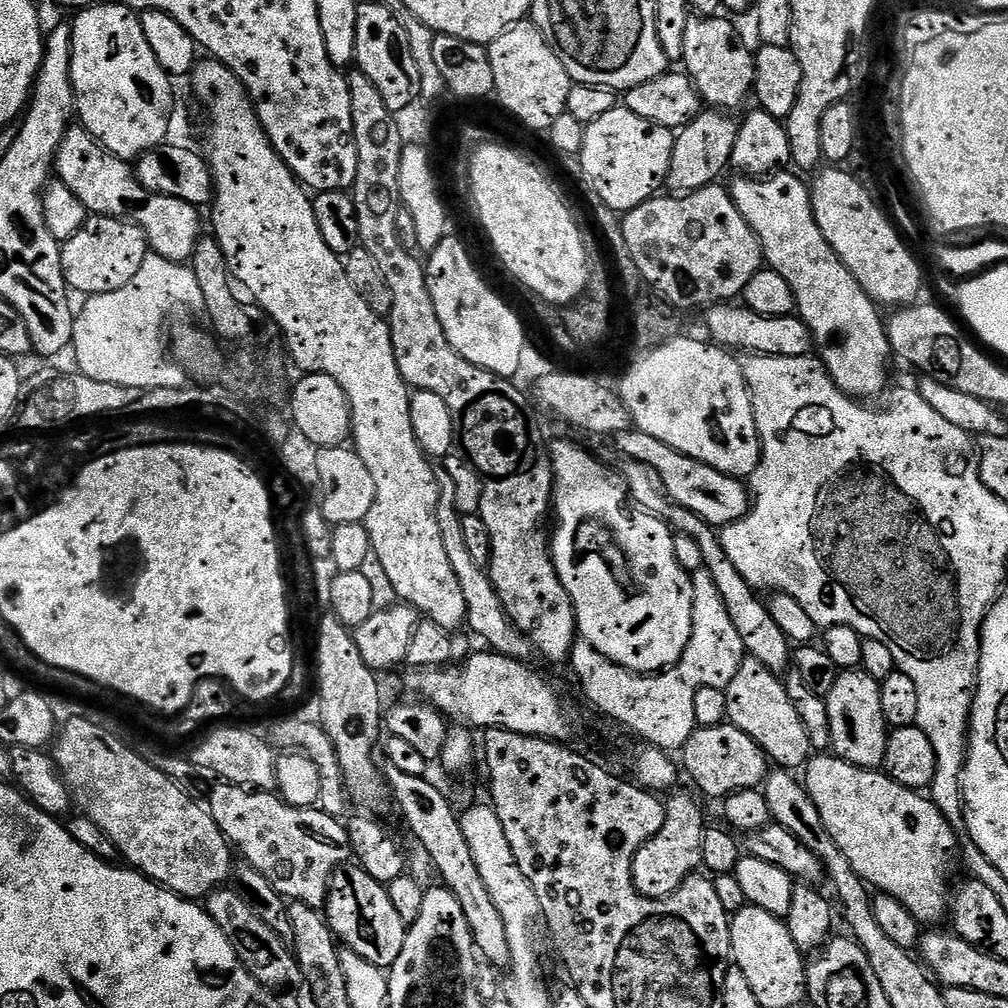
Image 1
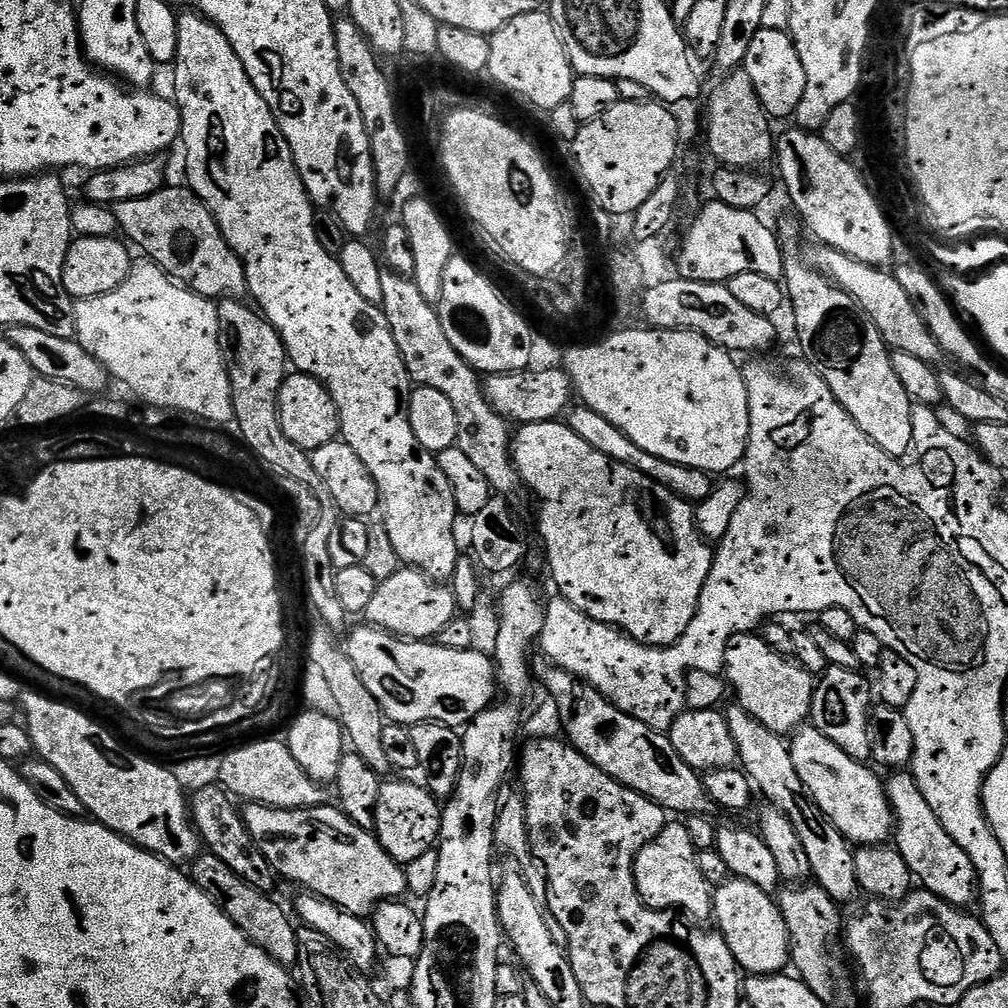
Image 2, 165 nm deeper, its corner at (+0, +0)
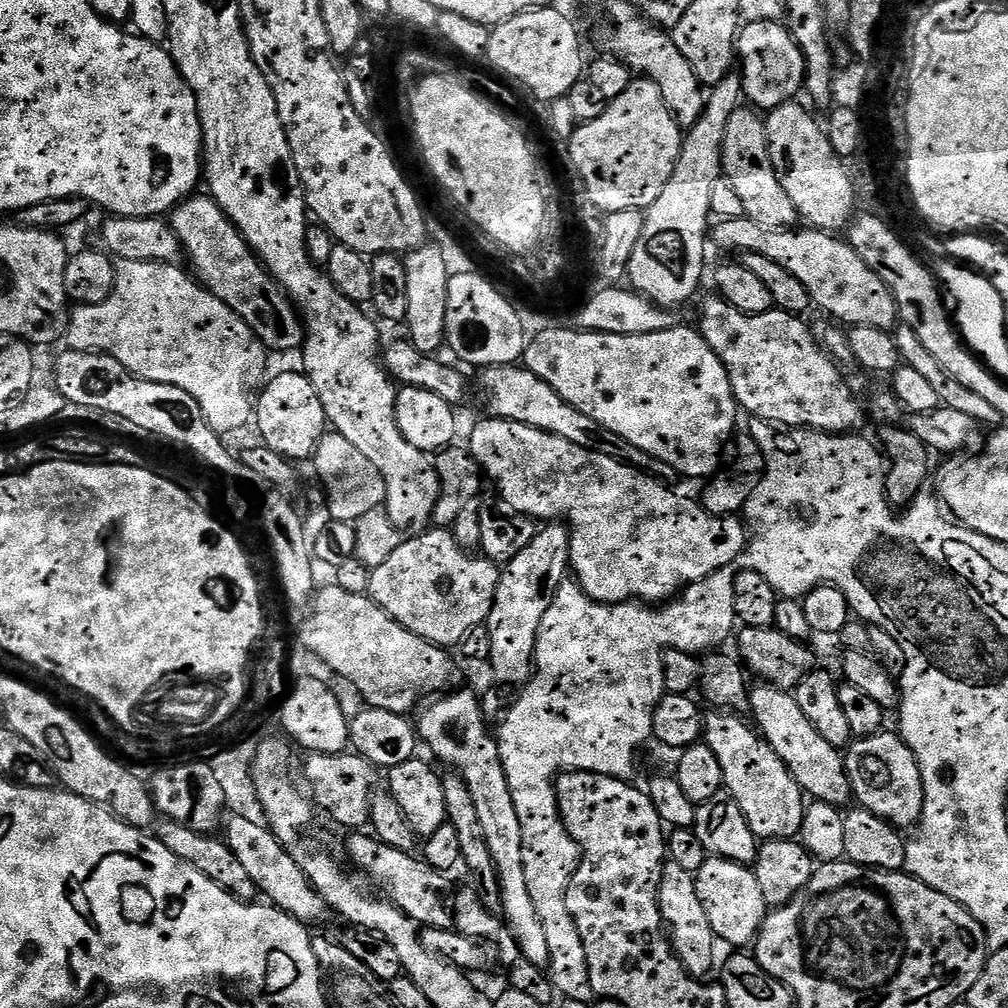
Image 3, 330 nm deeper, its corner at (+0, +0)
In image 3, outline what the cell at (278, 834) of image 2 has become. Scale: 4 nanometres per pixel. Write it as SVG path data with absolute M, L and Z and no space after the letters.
M352 834L348 840L348 856L357 864L355 867L359 869L361 873L387 899L391 900L397 908L402 909L408 917L416 921L417 925L424 928L447 928L451 929L454 924L454 887L448 881L449 877L443 872L434 870L434 866L425 864L423 859L417 858L412 852L403 852L402 850L394 850L390 846L380 843L372 834Z

